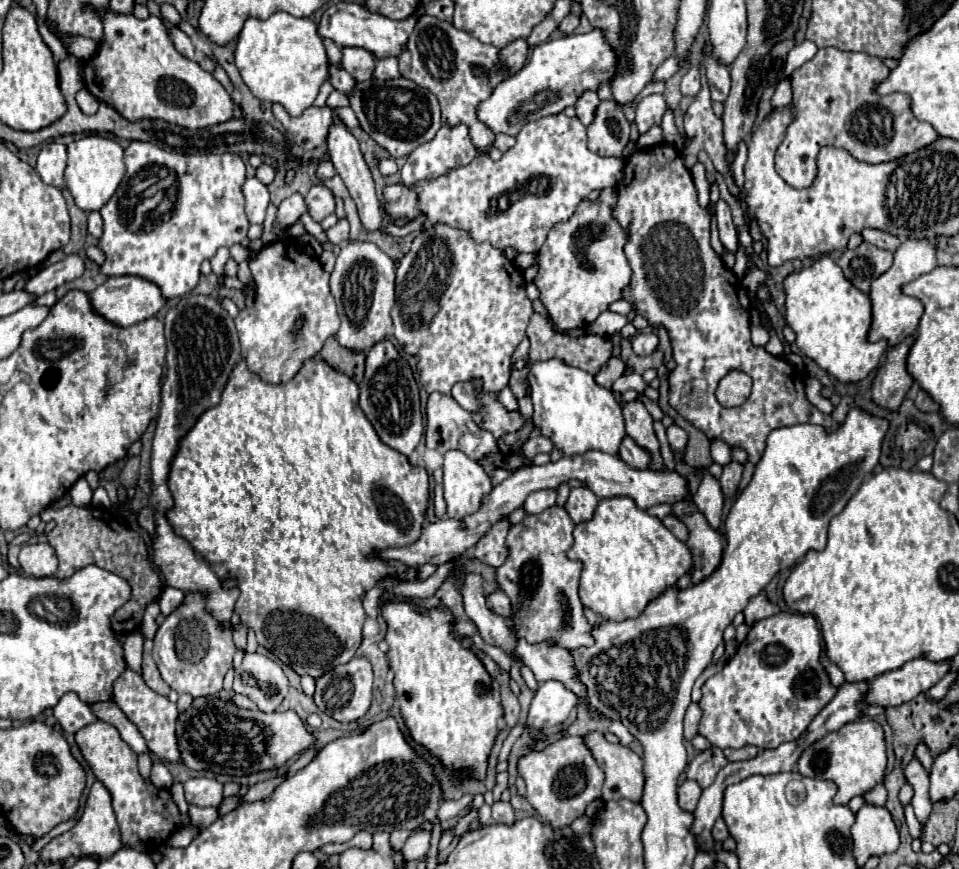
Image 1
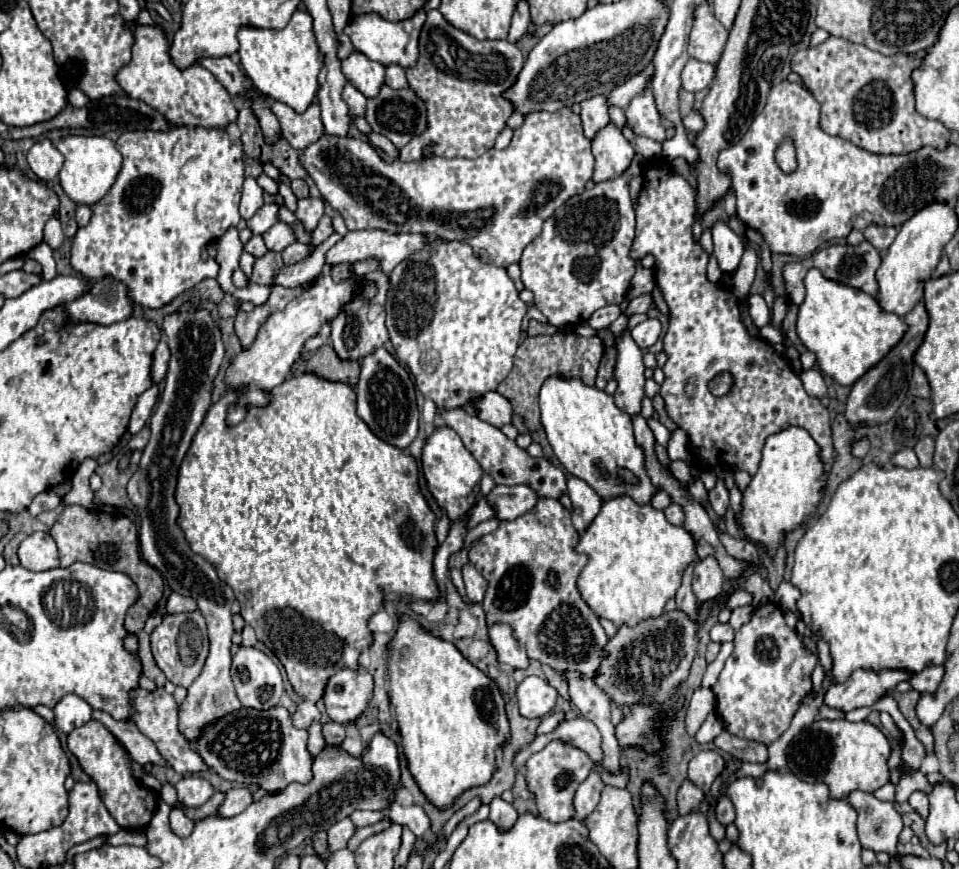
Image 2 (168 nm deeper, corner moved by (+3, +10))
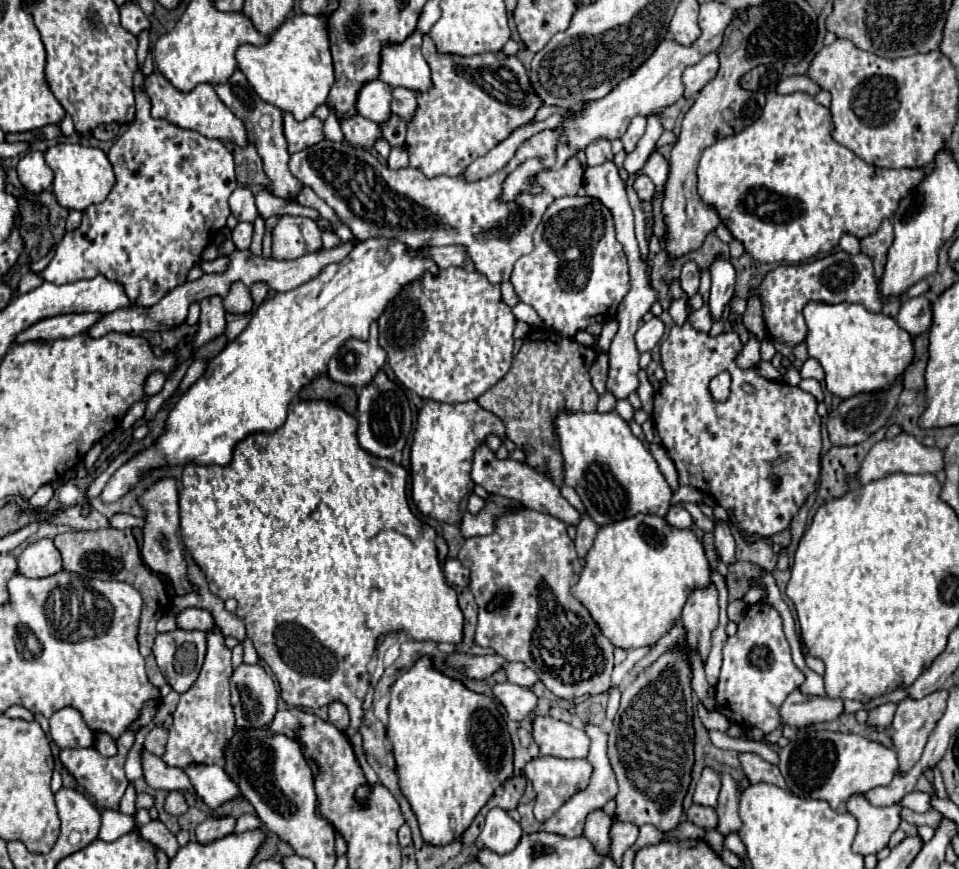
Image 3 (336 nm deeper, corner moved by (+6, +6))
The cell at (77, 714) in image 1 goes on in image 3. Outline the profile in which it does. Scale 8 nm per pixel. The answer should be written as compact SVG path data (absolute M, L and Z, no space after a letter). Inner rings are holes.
M66 706L50 716L50 736L58 748L82 748L94 744L94 732L72 706Z

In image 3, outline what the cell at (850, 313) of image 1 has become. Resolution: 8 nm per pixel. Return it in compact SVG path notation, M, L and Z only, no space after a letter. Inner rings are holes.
M810 300L804 306L804 318L808 326L808 354L822 364L826 388L840 398L884 390L904 374L914 358L912 336L902 330L892 316L870 312L862 304L826 304Z

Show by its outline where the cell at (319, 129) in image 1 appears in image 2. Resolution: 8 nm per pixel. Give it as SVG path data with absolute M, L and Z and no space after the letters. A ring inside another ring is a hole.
M273 102L271 108L277 120L281 122L283 138L297 150L307 148L325 134L321 122L321 110L317 104L311 104L303 114L297 114L293 108L281 102Z

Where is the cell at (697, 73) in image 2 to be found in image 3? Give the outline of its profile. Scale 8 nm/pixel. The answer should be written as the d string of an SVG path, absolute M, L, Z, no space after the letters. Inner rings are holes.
M714 52L706 54L698 64L688 66L682 74L682 82L686 86L684 98L694 98L712 78L718 74L718 56Z

